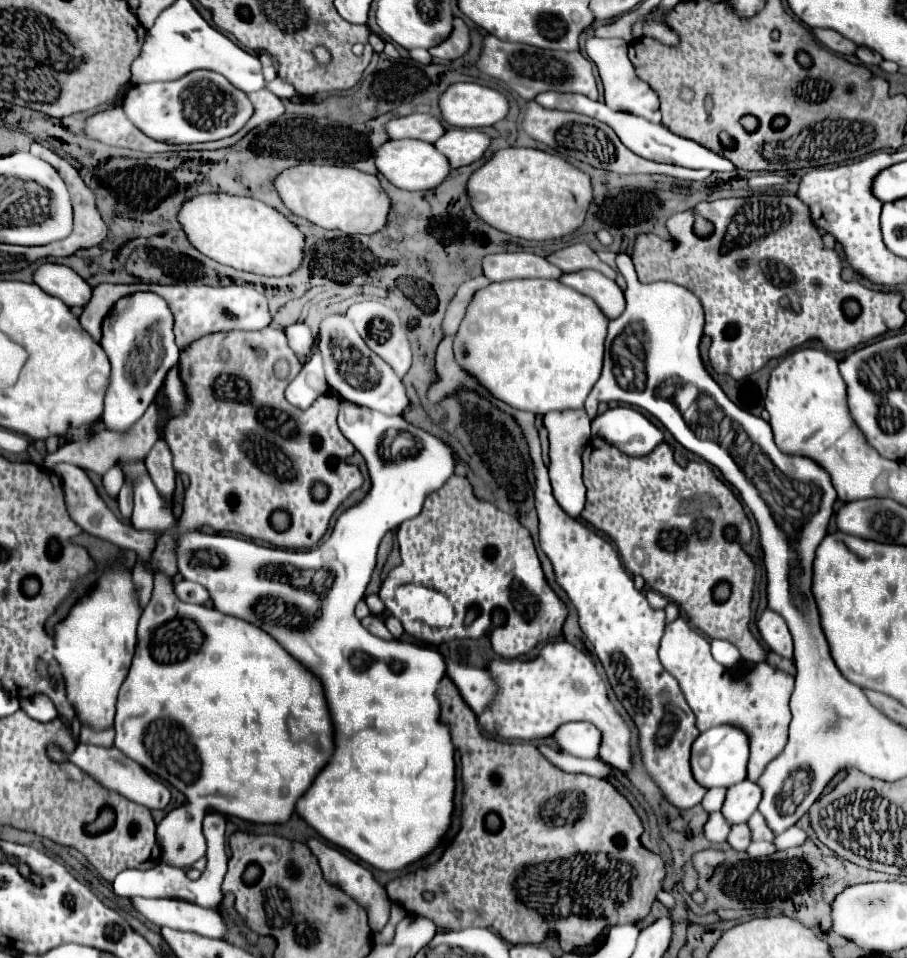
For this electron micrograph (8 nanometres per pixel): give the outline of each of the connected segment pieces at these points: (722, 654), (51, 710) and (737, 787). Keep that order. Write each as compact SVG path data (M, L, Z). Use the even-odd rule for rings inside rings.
M713 639L710 645L713 658L723 666L735 666L741 660L739 650L727 640Z
M34 694L30 698L22 698L20 700L20 708L34 720L38 722L50 722L58 716L56 706L50 702L50 698L46 698L44 694Z
M742 780L728 788L722 814L730 824L742 824L756 812L760 800L762 788L750 780Z

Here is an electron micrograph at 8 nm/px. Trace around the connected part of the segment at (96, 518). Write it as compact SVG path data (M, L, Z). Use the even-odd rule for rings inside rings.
M58 464L58 466L54 468L54 472L60 474L62 480L64 480L64 492L66 492L68 512L70 512L72 520L74 520L84 532L88 532L88 534L92 534L92 536L96 536L96 538L108 540L108 542L116 544L118 548L134 550L134 552L140 554L144 560L150 558L150 554L152 554L152 550L154 550L154 546L156 546L156 538L158 538L156 534L152 534L152 532L138 532L138 530L134 530L132 526L122 524L122 522L112 514L112 510L106 506L106 502L100 498L96 486L92 484L92 480L88 478L88 474L86 474L82 468L78 468L78 466L74 466L74 464Z

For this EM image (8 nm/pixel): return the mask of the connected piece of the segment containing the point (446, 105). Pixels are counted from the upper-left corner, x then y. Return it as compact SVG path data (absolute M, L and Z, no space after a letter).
M466 82L452 84L440 96L440 110L448 126L484 128L504 120L510 104L502 92L490 86Z

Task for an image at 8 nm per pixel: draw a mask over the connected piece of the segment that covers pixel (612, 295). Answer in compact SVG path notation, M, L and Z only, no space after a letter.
M580 270L580 272L572 272L572 274L562 274L560 282L590 296L600 306L604 316L610 320L618 318L624 310L624 304L626 304L624 292L620 290L620 286L614 280L606 278L598 270Z

